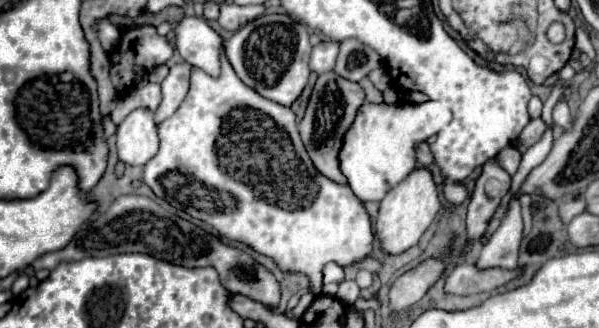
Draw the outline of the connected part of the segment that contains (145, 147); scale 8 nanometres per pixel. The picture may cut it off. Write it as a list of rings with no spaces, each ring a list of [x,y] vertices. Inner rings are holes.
[[[138,108],[126,116],[116,132],[118,158],[130,166],[144,166],[158,152],[158,134],[154,116],[146,108]]]

